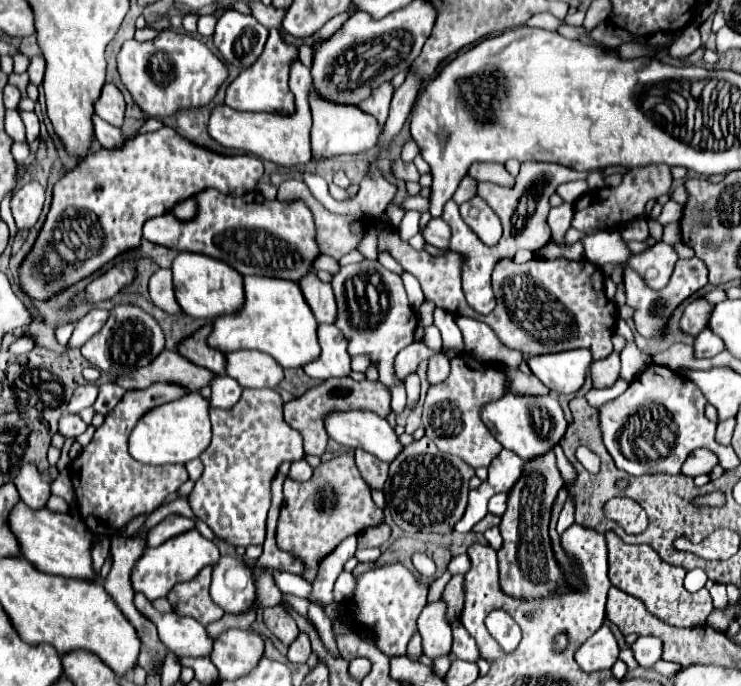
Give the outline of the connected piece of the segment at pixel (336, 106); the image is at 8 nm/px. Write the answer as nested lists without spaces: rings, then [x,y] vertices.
[[[310,87],[310,111],[312,111],[312,157],[336,157],[336,155],[354,155],[372,149],[372,129],[384,129],[372,115],[364,115],[358,107],[348,107],[344,103],[328,103],[328,99],[320,99]]]

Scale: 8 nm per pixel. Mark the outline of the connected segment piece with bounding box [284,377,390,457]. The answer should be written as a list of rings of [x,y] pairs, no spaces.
[[[338,377],[338,379],[328,379],[328,381],[320,383],[318,387],[310,389],[306,395],[284,403],[284,421],[288,421],[288,425],[302,435],[306,455],[318,455],[320,457],[324,453],[328,435],[324,431],[322,419],[328,411],[334,411],[334,409],[340,409],[340,411],[366,409],[366,411],[374,411],[374,413],[386,417],[390,413],[390,391],[388,391],[388,387],[384,387],[378,381],[364,379],[364,381],[356,383],[350,377]]]

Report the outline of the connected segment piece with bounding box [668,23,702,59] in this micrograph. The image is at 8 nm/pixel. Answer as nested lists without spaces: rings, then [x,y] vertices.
[[[692,23],[688,25],[684,31],[682,31],[682,37],[676,39],[670,49],[668,49],[668,55],[674,57],[674,59],[684,59],[688,55],[692,55],[698,47],[700,47],[700,33],[698,33],[698,27]]]

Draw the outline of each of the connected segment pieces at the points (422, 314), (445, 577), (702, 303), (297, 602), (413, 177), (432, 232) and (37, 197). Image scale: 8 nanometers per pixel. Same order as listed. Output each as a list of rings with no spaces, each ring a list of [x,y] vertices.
[[[426,299],[426,301],[424,301],[424,305],[422,305],[422,307],[420,307],[420,311],[418,311],[420,325],[424,325],[424,327],[432,325],[432,311],[434,311],[434,303]]]
[[[446,571],[440,578],[430,585],[427,603],[431,603],[440,599],[442,592],[450,579],[451,574]]]
[[[694,299],[692,303],[686,305],[684,309],[684,315],[682,315],[682,329],[686,333],[690,333],[692,337],[696,337],[702,329],[708,327],[708,315],[712,311],[712,303],[708,303],[706,299]]]
[[[283,594],[283,597],[289,605],[291,605],[298,613],[300,613],[300,615],[302,615],[305,619],[307,619],[307,621],[311,623],[310,619],[308,619],[308,607],[310,604],[308,600],[296,597],[291,594]]]
[[[396,159],[390,163],[390,171],[396,179],[402,179],[402,181],[418,181],[420,179],[420,173],[416,171],[416,165],[414,163],[404,163],[402,159]]]
[[[432,219],[428,227],[422,231],[426,243],[438,247],[438,249],[448,249],[448,239],[450,239],[450,229],[444,219]]]
[[[30,181],[16,189],[12,197],[12,215],[18,229],[30,229],[38,221],[44,205],[44,187],[36,181]]]

